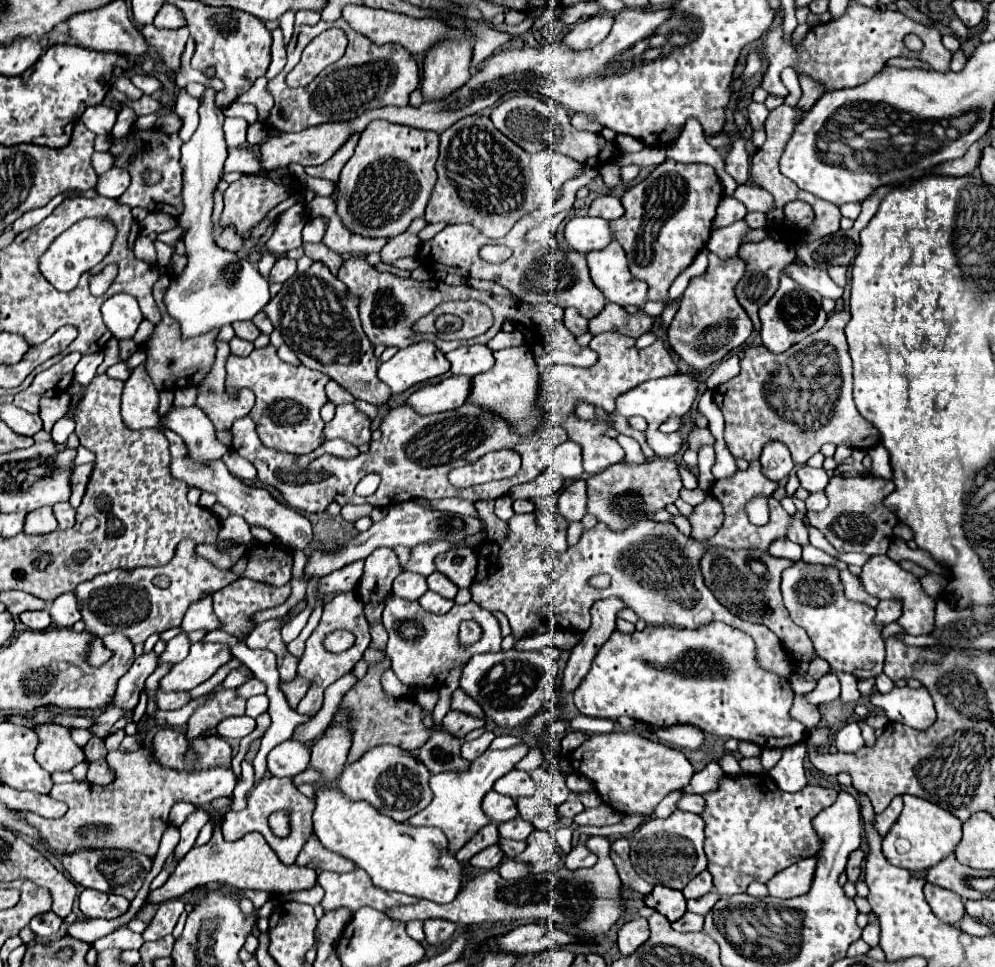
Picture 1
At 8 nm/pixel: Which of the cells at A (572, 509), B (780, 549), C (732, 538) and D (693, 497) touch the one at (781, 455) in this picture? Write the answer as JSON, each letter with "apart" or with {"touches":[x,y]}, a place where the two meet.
{"A":"apart","B":"apart","C":{"touches":[764,474]},"D":"apart"}

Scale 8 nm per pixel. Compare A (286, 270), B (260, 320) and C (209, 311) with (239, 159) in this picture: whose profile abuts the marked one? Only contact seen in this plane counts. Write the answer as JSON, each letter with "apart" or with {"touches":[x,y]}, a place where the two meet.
{"A":"apart","B":"apart","C":{"touches":[224,160]}}

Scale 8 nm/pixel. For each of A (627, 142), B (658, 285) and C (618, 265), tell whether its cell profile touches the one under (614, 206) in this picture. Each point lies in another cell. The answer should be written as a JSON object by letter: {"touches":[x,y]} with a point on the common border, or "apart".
{"A":"apart","B":{"touches":[623,211]},"C":"apart"}

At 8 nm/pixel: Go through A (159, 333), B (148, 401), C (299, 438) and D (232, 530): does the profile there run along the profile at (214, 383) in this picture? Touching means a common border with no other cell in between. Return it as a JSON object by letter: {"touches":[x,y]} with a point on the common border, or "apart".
{"A":{"touches":[211,366]},"B":"apart","C":{"touches":[253,394]},"D":"apart"}

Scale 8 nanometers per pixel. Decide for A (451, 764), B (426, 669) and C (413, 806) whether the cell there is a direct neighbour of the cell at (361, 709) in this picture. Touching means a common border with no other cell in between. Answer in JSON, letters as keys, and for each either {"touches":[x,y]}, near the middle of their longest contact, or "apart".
{"A":{"touches":[425,742]},"B":{"touches":[389,659]},"C":{"touches":[378,746]}}

